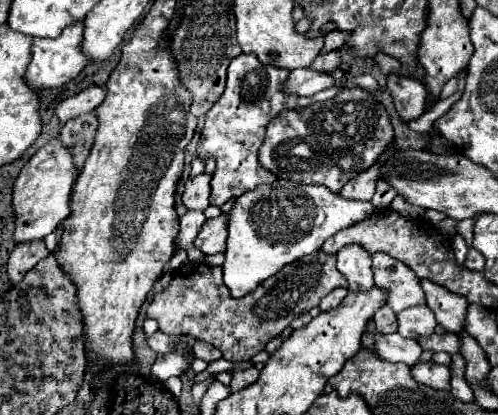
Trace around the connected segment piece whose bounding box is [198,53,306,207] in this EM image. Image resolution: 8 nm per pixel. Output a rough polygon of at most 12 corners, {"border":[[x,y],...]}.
{"border":[[238,55],[206,113],[212,205],[276,175],[258,161],[266,125],[306,101],[286,69]]}

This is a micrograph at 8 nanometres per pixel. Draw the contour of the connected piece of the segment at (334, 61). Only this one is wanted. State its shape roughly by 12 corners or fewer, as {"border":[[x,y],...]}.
{"border":[[340,51],[318,55],[312,63],[316,71],[336,71]]}

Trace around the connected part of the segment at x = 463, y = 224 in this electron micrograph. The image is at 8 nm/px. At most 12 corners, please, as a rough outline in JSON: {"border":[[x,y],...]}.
{"border":[[465,219],[456,224],[457,233],[472,246],[474,219]]}

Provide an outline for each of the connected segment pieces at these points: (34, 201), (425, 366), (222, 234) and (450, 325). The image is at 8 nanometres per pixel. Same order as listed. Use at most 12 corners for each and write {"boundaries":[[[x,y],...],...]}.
{"boundaries":[[[60,139],[12,189],[14,243],[44,239],[70,215],[76,169]],[[418,361],[410,371],[418,383],[450,391],[450,369]],[[228,215],[206,221],[194,245],[206,255],[224,253]],[[422,281],[426,305],[450,333],[464,329],[468,301]]]}

